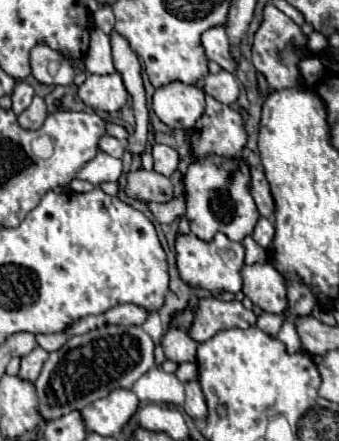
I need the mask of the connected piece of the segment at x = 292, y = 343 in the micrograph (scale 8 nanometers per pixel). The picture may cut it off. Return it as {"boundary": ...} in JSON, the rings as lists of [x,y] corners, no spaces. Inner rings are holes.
{"boundary":[[[290,318],[284,320],[284,324],[282,324],[280,332],[278,332],[278,340],[282,340],[290,352],[300,352],[302,350],[302,340],[300,340],[298,330],[296,330],[296,326],[294,326],[294,322]]]}

